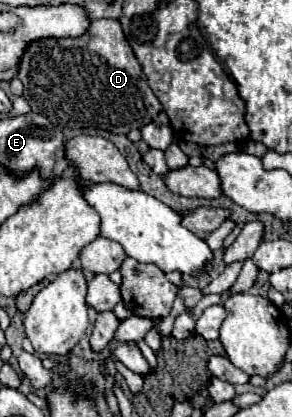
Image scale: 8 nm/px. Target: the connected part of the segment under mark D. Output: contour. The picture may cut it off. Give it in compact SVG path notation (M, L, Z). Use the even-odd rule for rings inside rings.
M93 20L87 34L79 38L45 38L33 42L21 58L17 78L25 86L23 98L29 102L31 110L45 116L59 128L99 128L113 134L129 134L129 130L143 128L153 122L163 110L147 84L141 64L135 58L119 20Z

